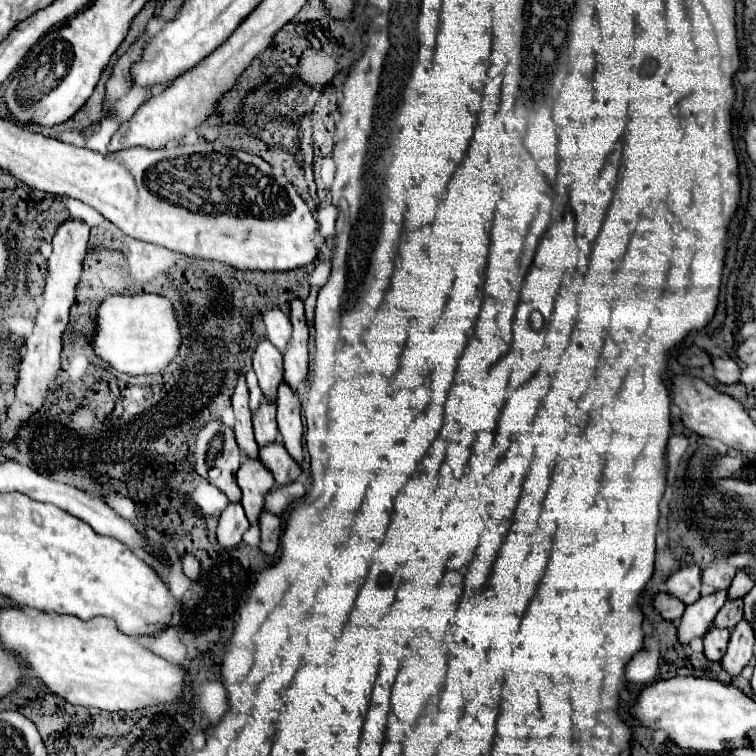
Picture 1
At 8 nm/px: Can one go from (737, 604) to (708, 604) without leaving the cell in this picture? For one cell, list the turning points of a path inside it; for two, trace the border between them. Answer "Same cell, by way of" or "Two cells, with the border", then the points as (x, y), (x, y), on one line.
Two cells, with the border (713, 626), (713, 621), (715, 620), (715, 617), (717, 616), (719, 609), (723, 607), (723, 605), (728, 601), (728, 599)

